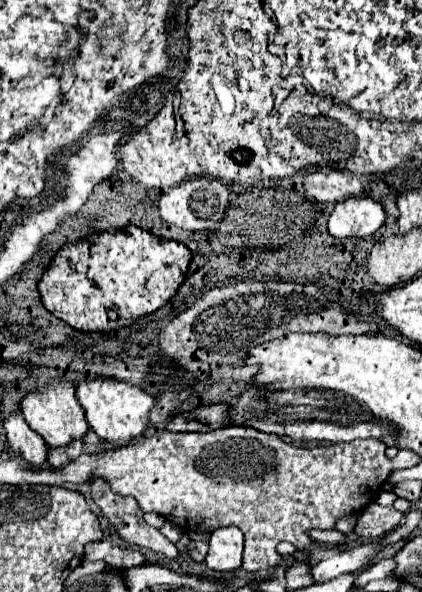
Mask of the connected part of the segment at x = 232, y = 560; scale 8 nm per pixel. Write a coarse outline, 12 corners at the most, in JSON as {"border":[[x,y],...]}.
{"border":[[241,530],[211,532],[205,564],[217,572],[241,566]]}

